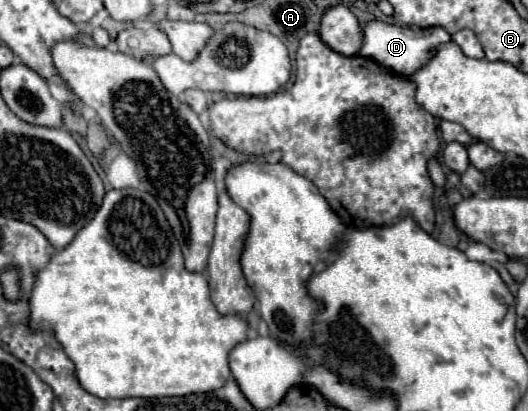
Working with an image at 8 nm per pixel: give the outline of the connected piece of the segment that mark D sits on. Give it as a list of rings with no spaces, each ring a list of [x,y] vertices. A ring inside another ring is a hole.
[[[372,20],[372,22],[364,24],[364,44],[362,44],[360,54],[366,58],[372,58],[374,62],[382,64],[384,68],[410,76],[410,74],[418,72],[422,66],[426,66],[430,62],[430,58],[436,54],[436,48],[446,42],[450,42],[450,34],[440,26],[414,30],[408,26],[384,24],[380,20]]]

